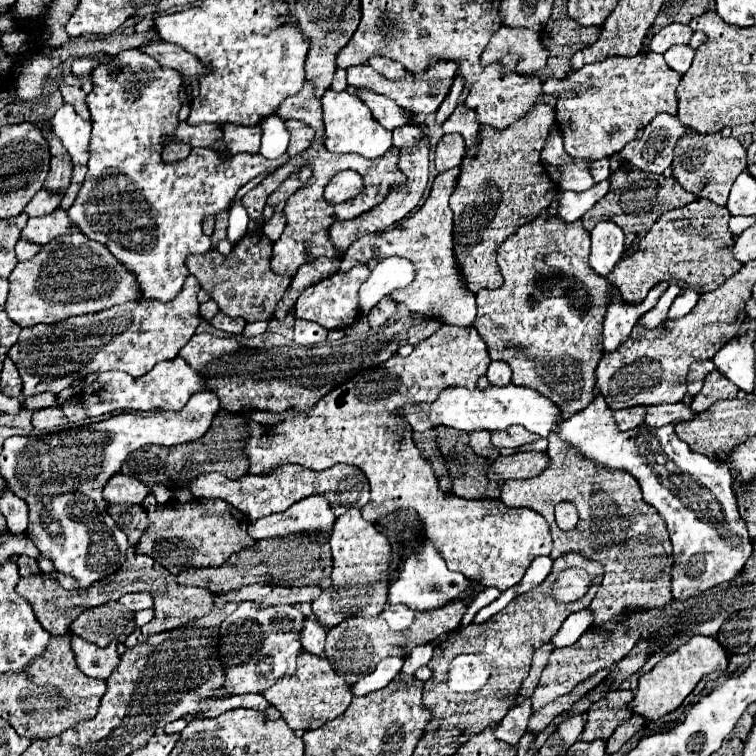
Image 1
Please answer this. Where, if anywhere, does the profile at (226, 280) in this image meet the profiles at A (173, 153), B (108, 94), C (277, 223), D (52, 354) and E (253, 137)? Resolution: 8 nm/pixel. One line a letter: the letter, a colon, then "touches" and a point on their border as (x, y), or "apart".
A: apart
B: touches (193, 254)
C: touches (266, 237)
D: touches (195, 277)
E: apart

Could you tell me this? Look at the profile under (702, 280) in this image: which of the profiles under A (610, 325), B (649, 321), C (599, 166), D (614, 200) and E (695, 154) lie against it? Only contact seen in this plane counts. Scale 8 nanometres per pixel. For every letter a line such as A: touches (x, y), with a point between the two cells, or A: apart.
A: touches (644, 298)
B: touches (677, 284)
C: apart
D: touches (655, 221)
E: touches (711, 201)

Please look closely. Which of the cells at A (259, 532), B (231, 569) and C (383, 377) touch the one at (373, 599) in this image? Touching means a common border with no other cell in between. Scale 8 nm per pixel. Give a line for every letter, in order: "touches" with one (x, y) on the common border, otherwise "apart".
A: touches (332, 526)
B: touches (331, 555)
C: touches (363, 517)

